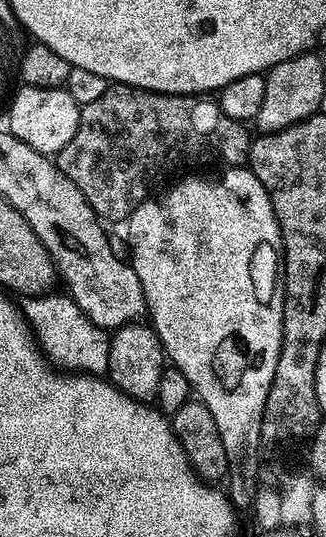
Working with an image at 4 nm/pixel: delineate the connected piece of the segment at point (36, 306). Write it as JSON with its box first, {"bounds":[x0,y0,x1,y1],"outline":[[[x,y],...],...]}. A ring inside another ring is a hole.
{"bounds":[20,292,110,376],"outline":[[[51,292],[36,298],[26,298],[20,309],[26,315],[39,347],[51,363],[72,372],[102,376],[106,374],[110,339],[107,331],[101,330],[88,316],[84,316],[73,298],[65,293]]]}

